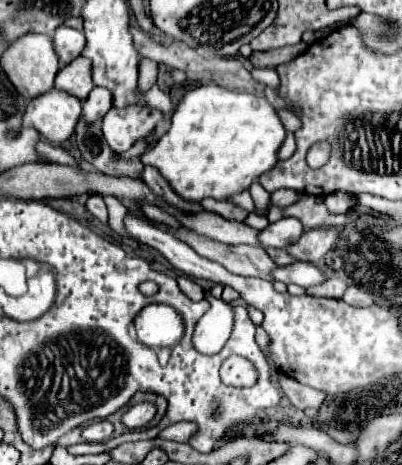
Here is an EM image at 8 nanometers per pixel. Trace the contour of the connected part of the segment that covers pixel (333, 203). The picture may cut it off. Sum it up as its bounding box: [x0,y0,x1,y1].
[324,193,356,213]

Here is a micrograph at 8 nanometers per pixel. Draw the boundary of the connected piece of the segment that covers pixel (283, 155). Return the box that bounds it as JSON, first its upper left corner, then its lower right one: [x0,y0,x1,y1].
[278,131,296,161]

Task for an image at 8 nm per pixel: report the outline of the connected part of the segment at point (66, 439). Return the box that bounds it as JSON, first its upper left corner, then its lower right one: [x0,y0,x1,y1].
[57,427,83,447]

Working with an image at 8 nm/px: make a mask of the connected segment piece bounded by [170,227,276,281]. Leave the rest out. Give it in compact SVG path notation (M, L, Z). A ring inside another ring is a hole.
M180 227L178 231L170 231L170 233L174 233L176 239L182 239L186 245L190 245L198 255L224 265L230 273L274 281L270 277L270 271L276 267L276 263L268 257L266 251L262 251L262 247L246 247L246 245L230 247L214 239L204 239L202 235L186 227Z

